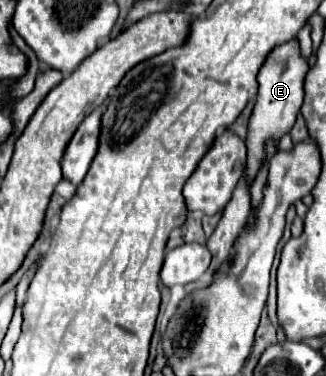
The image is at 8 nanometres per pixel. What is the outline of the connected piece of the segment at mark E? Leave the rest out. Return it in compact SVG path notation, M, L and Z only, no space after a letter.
M290 39L288 43L280 43L280 47L276 47L276 51L272 51L272 55L268 55L268 59L264 61L264 67L260 67L258 73L258 95L256 95L256 105L250 117L250 125L248 125L248 179L252 183L262 159L264 159L264 151L262 151L262 143L266 139L280 139L286 131L292 129L296 115L300 113L300 105L302 105L302 97L304 97L304 75L308 71L308 63L302 59L300 55L300 43L298 39Z

